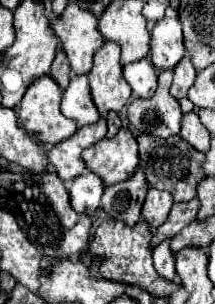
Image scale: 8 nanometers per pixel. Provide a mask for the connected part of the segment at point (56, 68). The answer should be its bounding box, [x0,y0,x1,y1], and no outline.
[51,50,71,90]

